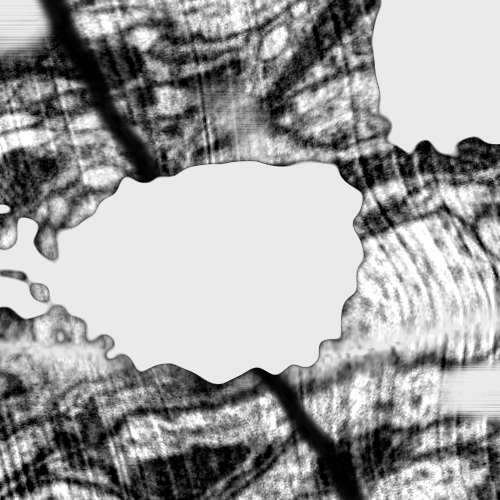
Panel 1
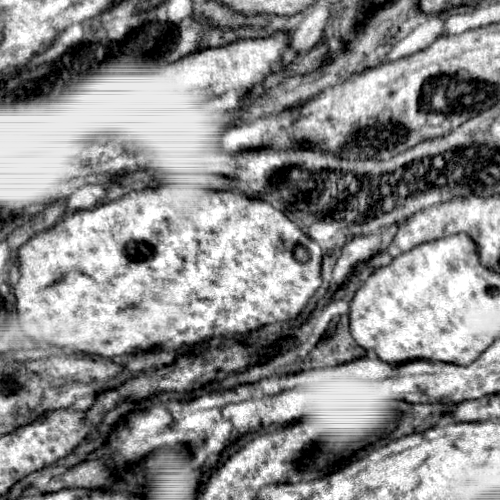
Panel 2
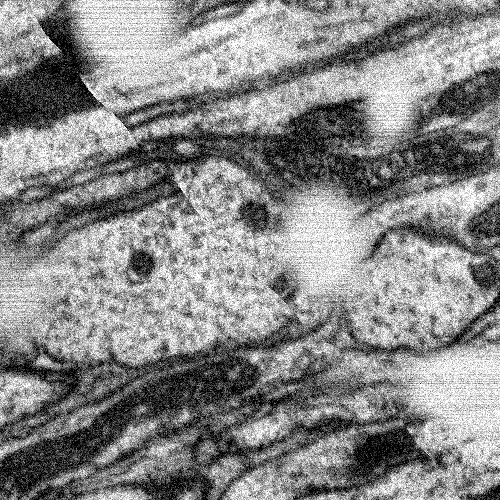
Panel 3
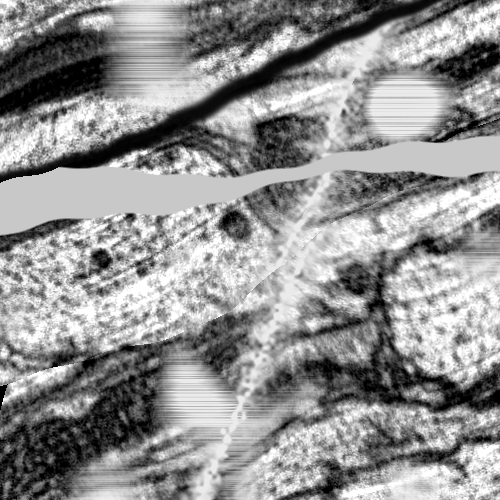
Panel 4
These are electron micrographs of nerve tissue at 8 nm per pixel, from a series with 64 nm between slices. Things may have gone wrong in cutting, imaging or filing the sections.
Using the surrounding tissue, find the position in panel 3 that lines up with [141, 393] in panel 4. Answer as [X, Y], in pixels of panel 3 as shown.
[141, 397]

